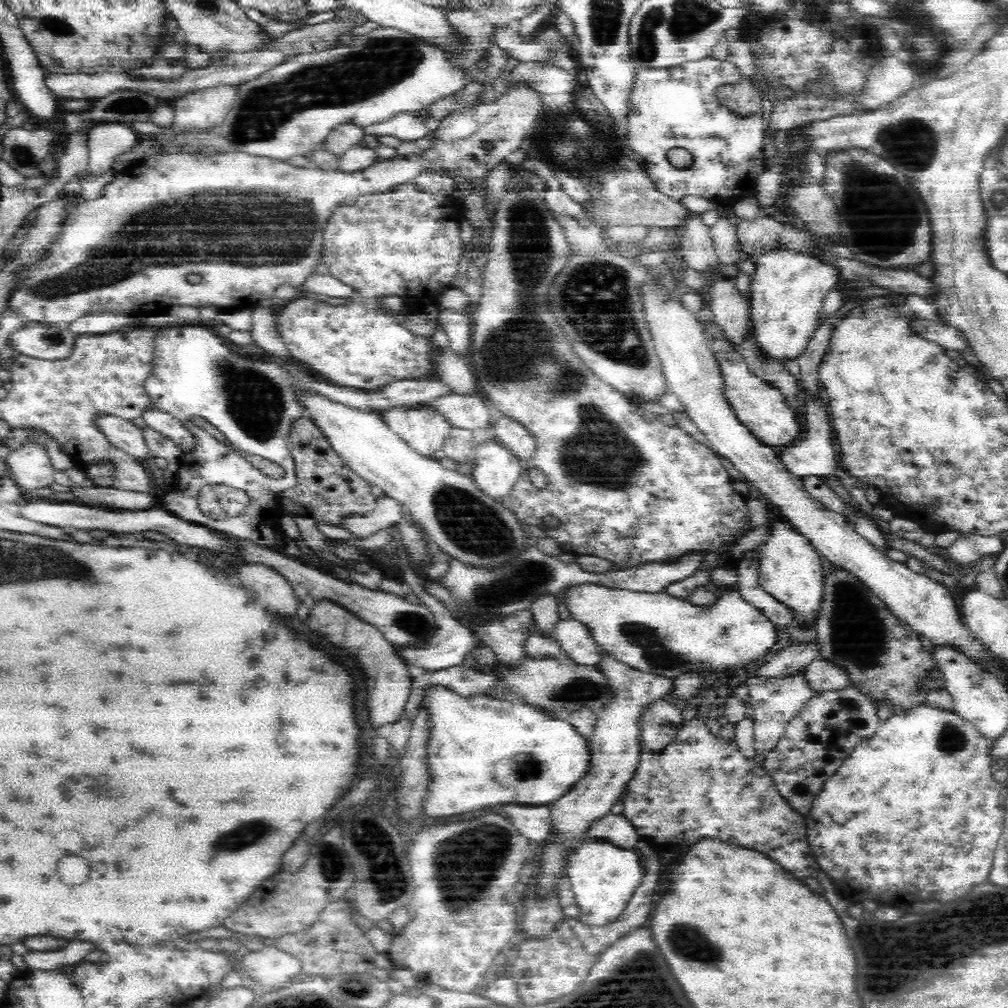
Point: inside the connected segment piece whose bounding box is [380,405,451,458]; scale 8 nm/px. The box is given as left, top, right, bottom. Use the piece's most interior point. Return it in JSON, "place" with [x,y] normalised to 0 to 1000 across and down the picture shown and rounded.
{"place":[420,427]}

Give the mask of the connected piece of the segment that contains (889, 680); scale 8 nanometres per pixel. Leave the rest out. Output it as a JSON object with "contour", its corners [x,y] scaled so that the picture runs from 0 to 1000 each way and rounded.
{"contour":[[[830,562],[816,574],[816,596],[807,636],[810,640],[808,654],[823,658],[839,670],[839,682],[849,684],[865,695],[869,704],[882,698],[887,702],[887,708],[892,709],[921,699],[923,685],[915,679],[923,675],[932,659],[926,648],[917,643],[913,631],[843,565]]]}

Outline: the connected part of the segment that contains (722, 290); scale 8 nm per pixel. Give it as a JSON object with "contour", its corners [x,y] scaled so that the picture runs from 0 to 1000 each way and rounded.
{"contour":[[[726,276],[706,282],[703,291],[705,300],[702,306],[706,311],[706,320],[716,327],[726,344],[733,344],[743,329],[743,297],[733,292]]]}

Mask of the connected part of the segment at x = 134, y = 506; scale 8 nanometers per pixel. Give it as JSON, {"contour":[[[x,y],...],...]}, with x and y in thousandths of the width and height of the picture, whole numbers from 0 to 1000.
{"contour":[[[73,484],[75,490],[79,490],[79,494],[85,496],[93,496],[93,498],[103,498],[111,504],[117,506],[149,506],[155,500],[153,492],[142,488],[114,486],[113,484]]]}

